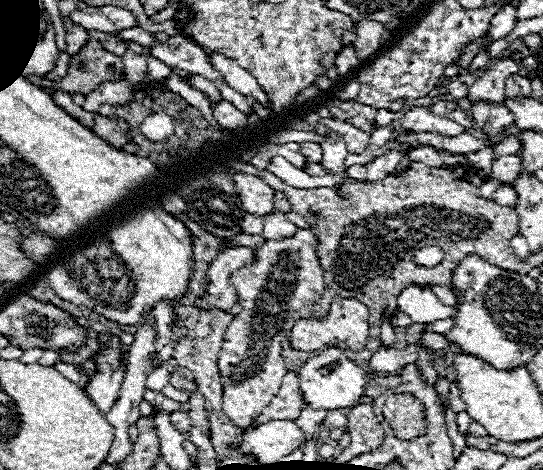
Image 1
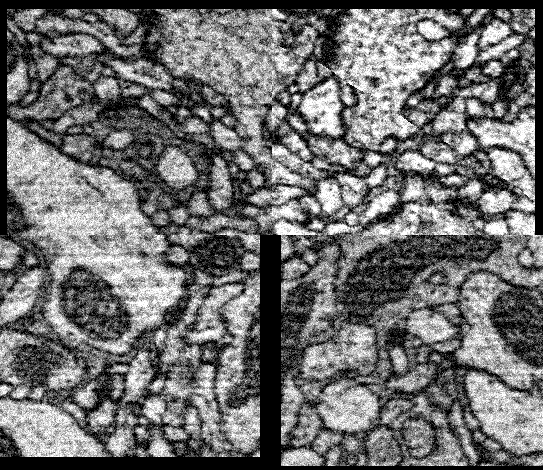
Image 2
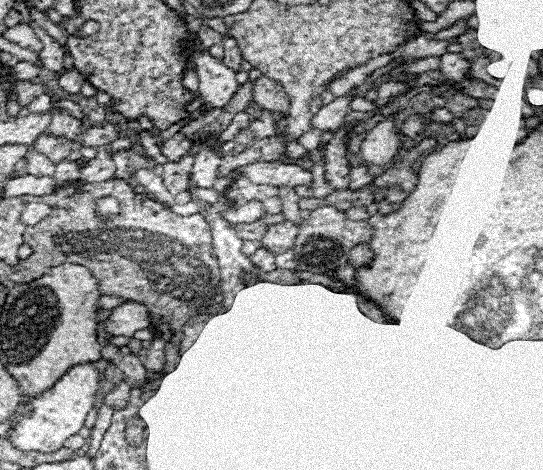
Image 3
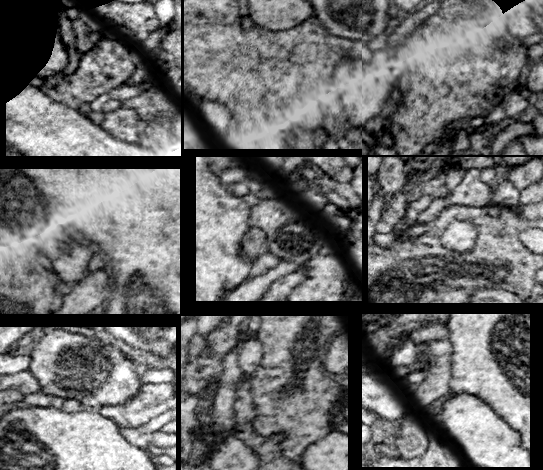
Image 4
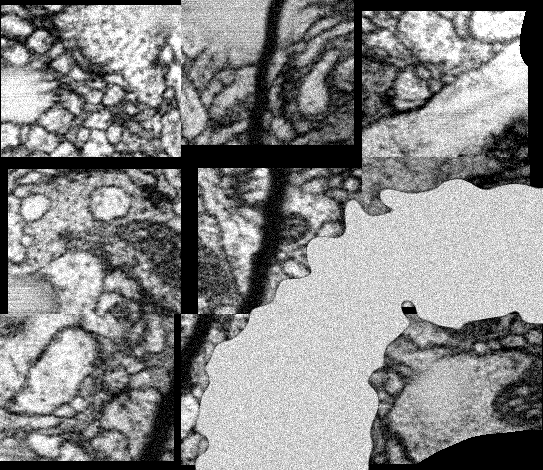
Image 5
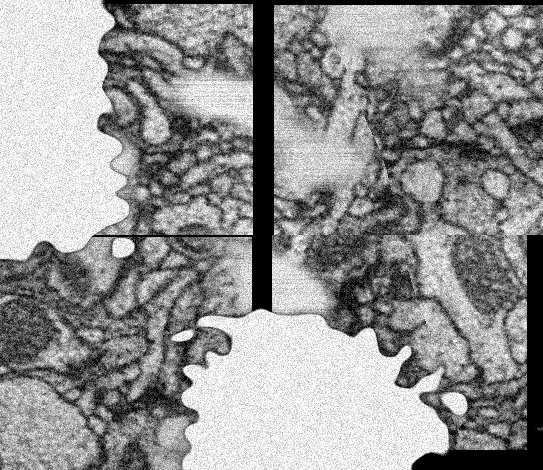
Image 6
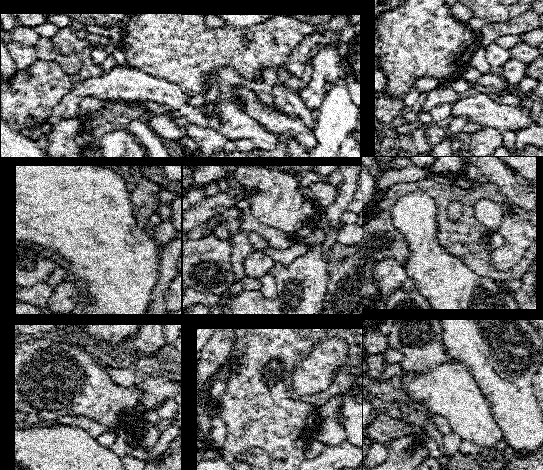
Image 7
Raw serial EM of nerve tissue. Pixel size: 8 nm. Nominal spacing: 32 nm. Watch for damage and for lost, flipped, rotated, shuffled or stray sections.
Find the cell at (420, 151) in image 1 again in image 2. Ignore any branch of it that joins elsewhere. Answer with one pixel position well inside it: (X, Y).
(413, 191)

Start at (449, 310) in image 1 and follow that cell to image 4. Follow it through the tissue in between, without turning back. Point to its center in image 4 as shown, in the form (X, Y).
(404, 354)

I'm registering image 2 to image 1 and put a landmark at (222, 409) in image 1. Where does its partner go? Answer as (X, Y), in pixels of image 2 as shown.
(220, 434)

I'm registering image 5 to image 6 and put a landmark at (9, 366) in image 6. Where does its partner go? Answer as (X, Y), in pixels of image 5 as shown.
(475, 345)

